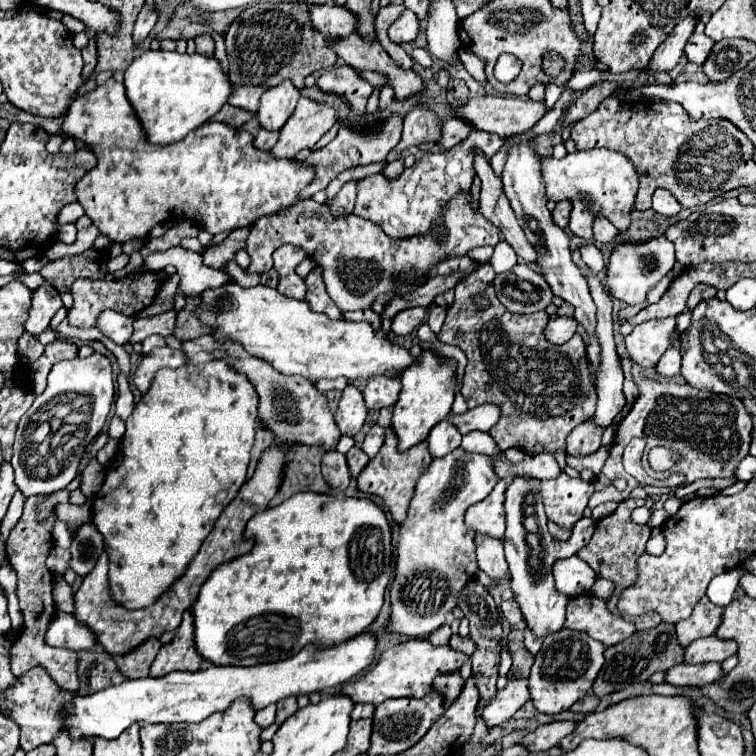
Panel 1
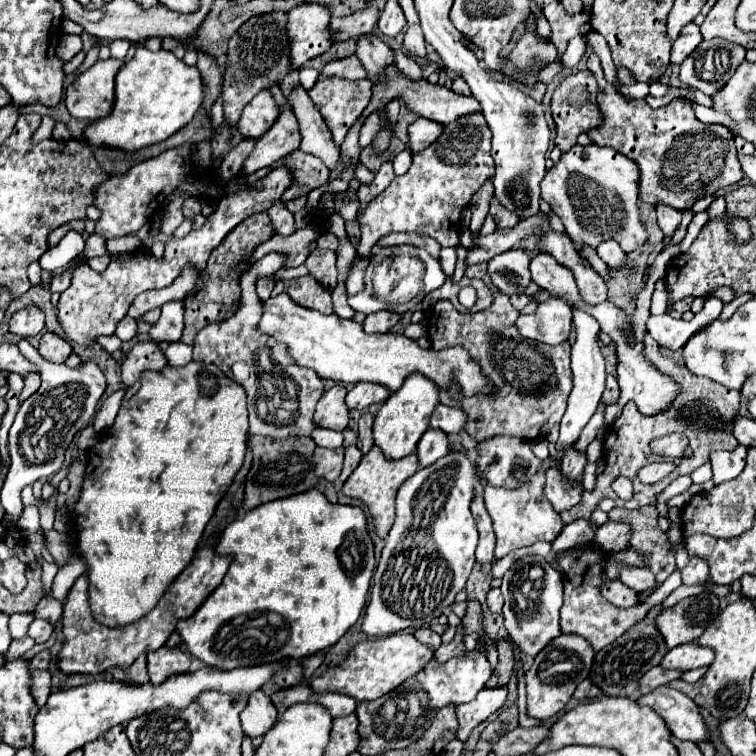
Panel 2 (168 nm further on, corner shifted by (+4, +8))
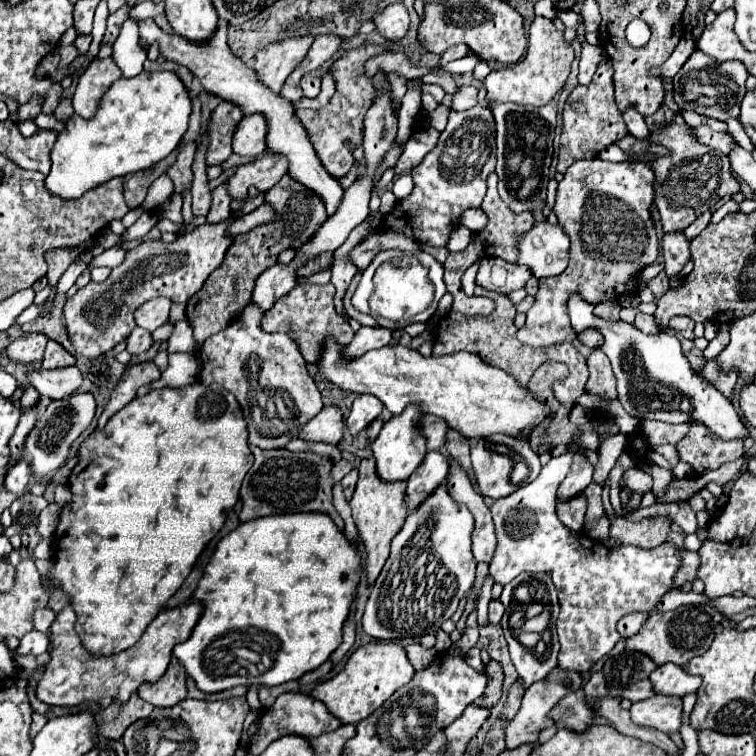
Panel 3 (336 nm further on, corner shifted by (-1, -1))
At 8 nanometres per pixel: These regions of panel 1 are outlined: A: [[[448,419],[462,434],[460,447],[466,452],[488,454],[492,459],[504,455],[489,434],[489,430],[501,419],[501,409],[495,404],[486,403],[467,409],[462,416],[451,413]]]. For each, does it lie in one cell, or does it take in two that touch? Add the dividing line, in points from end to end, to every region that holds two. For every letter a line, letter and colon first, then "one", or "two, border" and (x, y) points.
A: two, border (488, 432), (481, 429), (472, 429), (462, 435)

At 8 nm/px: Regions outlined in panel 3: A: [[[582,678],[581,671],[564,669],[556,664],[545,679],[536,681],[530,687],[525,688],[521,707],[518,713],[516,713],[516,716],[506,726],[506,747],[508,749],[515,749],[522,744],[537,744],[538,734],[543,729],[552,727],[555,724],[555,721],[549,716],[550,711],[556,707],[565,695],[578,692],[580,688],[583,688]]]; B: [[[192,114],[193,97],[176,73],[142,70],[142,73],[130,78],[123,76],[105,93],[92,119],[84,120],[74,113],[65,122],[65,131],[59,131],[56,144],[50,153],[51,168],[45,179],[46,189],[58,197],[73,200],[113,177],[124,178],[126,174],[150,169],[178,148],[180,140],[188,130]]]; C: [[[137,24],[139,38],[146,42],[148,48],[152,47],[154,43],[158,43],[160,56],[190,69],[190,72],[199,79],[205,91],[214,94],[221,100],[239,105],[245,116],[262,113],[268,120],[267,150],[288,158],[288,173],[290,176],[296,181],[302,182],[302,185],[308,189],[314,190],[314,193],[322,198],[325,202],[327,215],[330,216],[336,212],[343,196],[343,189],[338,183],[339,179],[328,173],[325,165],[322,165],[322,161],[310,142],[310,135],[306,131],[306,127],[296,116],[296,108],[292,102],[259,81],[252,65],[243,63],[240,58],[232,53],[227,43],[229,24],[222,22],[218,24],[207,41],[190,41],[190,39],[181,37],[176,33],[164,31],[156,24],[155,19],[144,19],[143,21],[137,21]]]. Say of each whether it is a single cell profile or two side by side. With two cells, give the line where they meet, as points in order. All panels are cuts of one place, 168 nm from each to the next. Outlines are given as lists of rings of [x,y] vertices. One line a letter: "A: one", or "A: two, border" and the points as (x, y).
A: one
B: one
C: one

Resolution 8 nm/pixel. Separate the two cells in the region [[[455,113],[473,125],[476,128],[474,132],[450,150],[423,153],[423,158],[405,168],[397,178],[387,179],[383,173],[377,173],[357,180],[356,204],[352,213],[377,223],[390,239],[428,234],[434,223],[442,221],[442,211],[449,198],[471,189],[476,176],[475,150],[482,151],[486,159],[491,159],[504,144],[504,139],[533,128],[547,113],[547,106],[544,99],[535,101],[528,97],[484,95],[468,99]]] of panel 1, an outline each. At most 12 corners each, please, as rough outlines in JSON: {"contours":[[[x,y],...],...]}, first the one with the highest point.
{"contours":[[[478,96],[455,113],[504,139],[533,128],[545,100]],[[475,129],[423,153],[397,178],[356,181],[352,213],[390,239],[428,234],[449,198],[471,189],[475,150],[502,136]]]}

